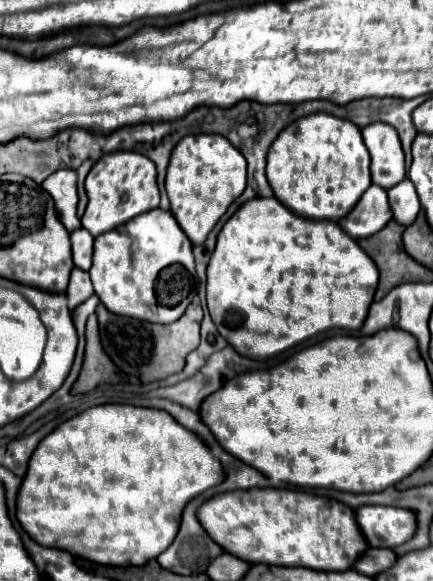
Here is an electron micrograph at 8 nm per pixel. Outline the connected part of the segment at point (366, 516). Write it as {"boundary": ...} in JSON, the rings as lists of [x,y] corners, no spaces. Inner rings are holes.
{"boundary":[[[365,505],[355,511],[359,529],[369,547],[397,547],[415,533],[415,515],[399,507]]]}

